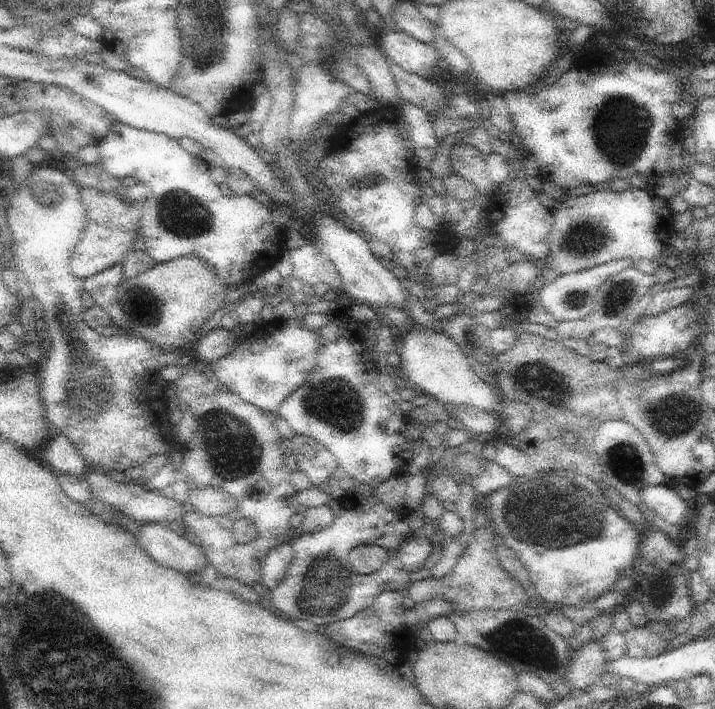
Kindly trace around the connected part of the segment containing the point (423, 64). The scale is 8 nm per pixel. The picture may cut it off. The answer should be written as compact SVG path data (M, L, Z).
M388 31L381 38L382 50L404 70L427 76L430 68L434 68L441 58L436 47L414 38L411 34L398 31Z

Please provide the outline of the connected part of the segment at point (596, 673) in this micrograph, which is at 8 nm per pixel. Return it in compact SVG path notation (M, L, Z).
M595 636L576 652L565 680L571 690L588 690L594 684L601 684L600 678L607 671L606 668L606 653L600 646L598 636Z

